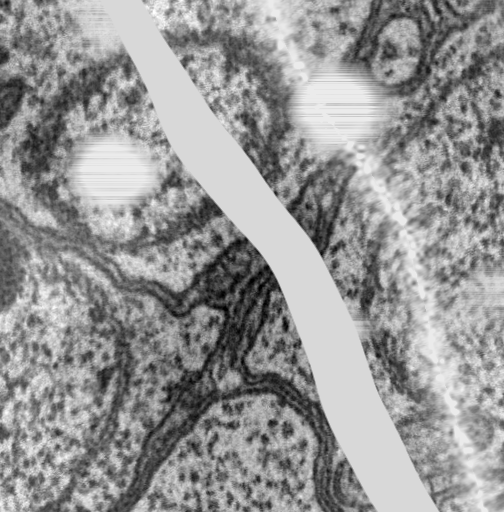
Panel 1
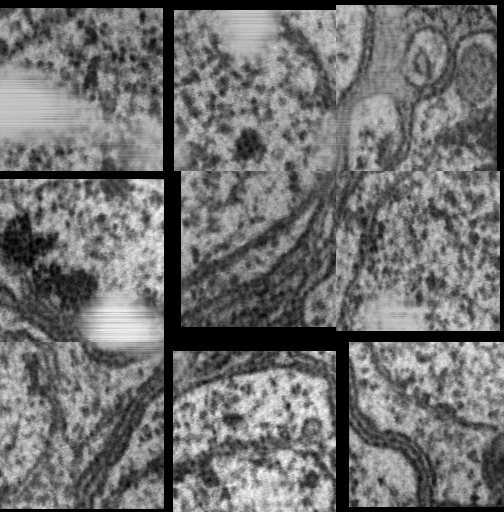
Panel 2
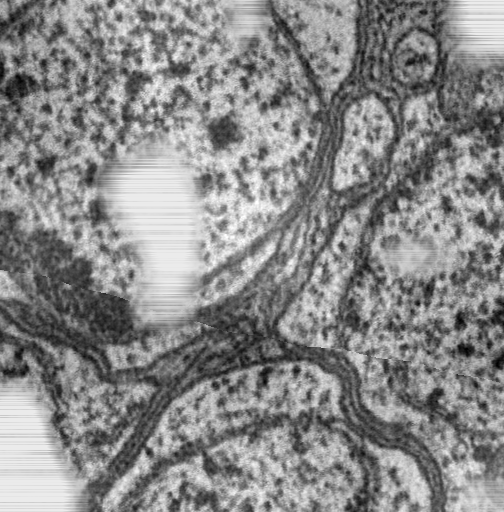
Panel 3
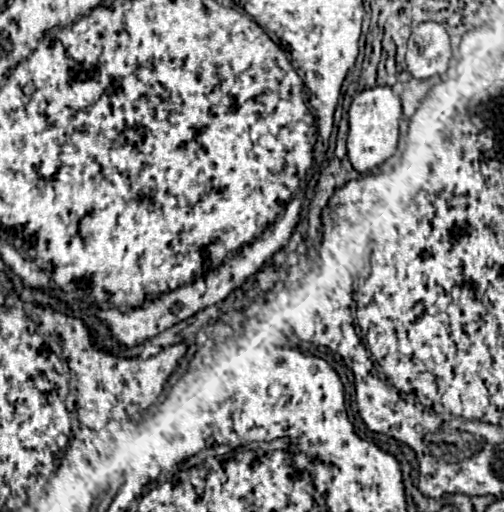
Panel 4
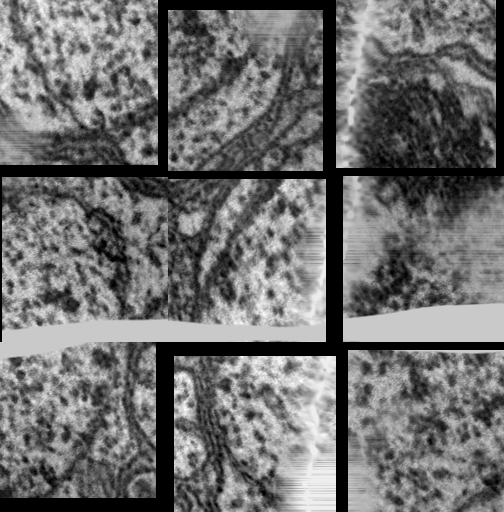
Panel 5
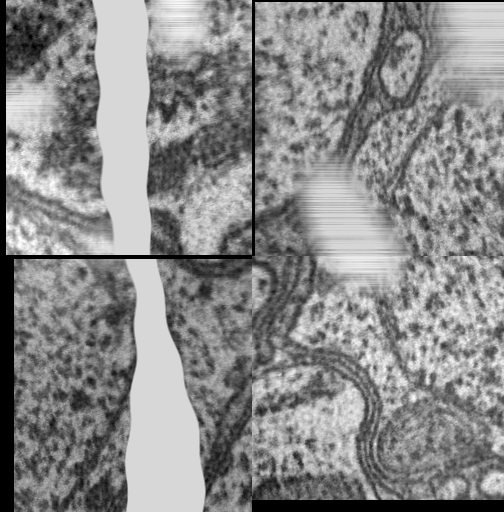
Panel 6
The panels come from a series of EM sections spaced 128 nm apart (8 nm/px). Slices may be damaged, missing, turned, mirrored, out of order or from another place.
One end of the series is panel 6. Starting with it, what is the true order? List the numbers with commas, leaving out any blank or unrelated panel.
6, 1, 4, 2, 3, 5

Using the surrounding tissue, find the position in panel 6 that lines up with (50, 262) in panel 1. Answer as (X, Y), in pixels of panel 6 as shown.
(28, 246)

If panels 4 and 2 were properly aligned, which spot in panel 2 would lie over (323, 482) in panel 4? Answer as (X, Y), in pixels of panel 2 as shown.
(319, 499)

